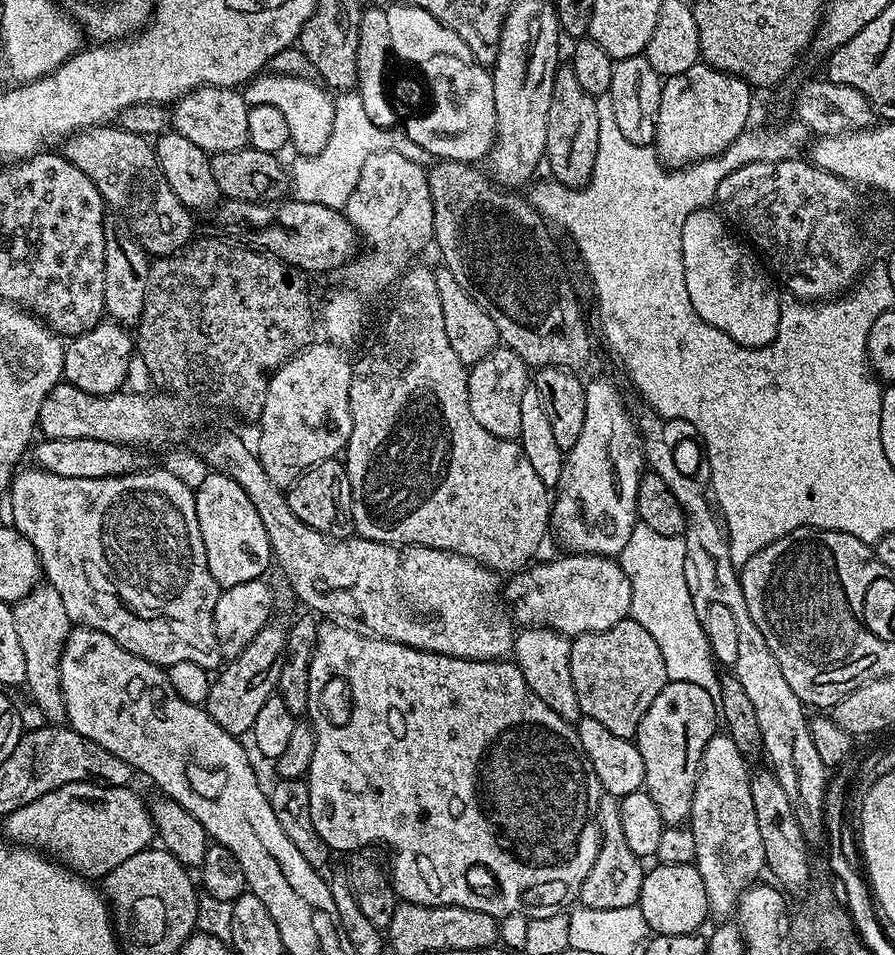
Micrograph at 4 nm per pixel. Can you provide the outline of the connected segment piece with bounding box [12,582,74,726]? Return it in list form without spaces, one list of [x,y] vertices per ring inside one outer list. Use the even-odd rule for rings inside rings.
[[[44,582],[34,589],[26,598],[12,605],[14,627],[18,634],[18,643],[22,646],[22,658],[26,658],[26,678],[24,684],[32,695],[34,703],[40,707],[47,723],[60,726],[65,723],[64,703],[62,702],[62,686],[60,685],[60,659],[68,633],[74,625],[66,614],[66,606],[62,606],[62,597],[52,585]]]

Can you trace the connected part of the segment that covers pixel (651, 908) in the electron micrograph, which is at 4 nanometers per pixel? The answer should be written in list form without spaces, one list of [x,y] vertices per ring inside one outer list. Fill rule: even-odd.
[[[661,864],[649,867],[644,874],[640,903],[642,918],[646,918],[649,929],[661,936],[681,936],[701,931],[704,919],[709,919],[706,902],[706,886],[702,886],[702,874],[695,864]]]

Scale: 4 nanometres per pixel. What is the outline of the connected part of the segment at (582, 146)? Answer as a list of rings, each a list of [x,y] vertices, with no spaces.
[[[561,66],[556,70],[554,78],[554,94],[550,94],[550,110],[546,118],[546,168],[559,184],[571,188],[582,188],[592,177],[594,158],[598,158],[598,106],[596,97],[586,94],[578,78],[574,78],[574,70],[570,66]]]

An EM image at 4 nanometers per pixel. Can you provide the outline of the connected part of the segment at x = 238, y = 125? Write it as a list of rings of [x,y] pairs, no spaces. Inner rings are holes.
[[[195,88],[175,101],[171,127],[182,138],[190,138],[203,152],[215,154],[249,147],[248,109],[243,95],[234,88]]]

